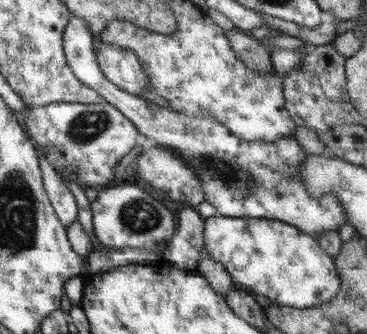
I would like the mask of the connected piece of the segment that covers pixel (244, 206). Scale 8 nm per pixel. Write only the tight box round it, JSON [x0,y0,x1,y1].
[64,17,348,238]

